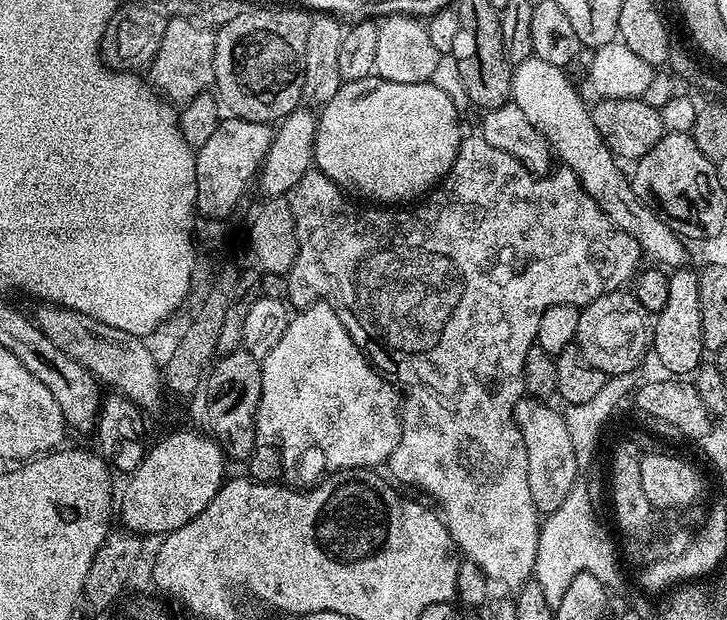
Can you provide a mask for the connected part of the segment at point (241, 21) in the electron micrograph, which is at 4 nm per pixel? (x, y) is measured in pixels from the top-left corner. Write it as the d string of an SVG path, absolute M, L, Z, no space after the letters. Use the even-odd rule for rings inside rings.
M299 6L252 8L214 32L213 78L219 103L237 120L275 125L301 107L306 38L313 17Z

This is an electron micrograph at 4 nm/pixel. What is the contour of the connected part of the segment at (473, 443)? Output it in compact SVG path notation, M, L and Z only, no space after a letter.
M479 134L473 136L465 135L460 142L460 149L456 155L454 166L450 166L448 173L444 175L443 180L427 193L419 202L413 203L411 206L365 206L363 203L357 202L355 199L349 198L346 195L345 189L339 188L330 178L326 178L326 174L322 174L318 170L309 170L306 174L302 174L302 178L298 178L298 182L292 187L290 199L292 201L292 213L296 216L296 233L298 234L298 254L294 258L294 266L286 273L288 277L288 294L286 297L287 303L293 309L309 308L311 304L321 302L335 302L337 305L342 304L355 318L359 326L370 336L376 338L383 344L385 352L394 362L395 370L386 374L387 379L396 385L397 389L402 390L402 427L400 430L400 441L394 450L394 454L389 458L386 468L387 471L392 471L392 476L396 480L401 480L404 484L409 484L412 488L421 488L428 496L433 496L440 503L439 511L442 513L442 519L448 526L448 532L452 535L453 545L457 549L464 551L463 555L470 562L474 562L488 577L493 585L501 584L504 588L513 588L519 590L528 583L533 575L535 566L535 551L538 550L538 540L540 534L541 521L538 519L538 513L534 506L534 498L530 498L530 478L526 470L526 446L520 437L520 430L516 426L514 418L514 406L525 395L524 390L524 367L526 366L526 354L531 350L536 343L536 335L538 334L538 318L542 318L542 314L550 306L562 306L563 304L574 304L583 306L594 302L598 298L602 298L608 292L615 292L623 289L624 284L633 279L638 271L636 263L642 260L640 247L634 242L634 238L630 238L622 230L618 230L614 226L614 222L610 222L610 218L606 218L606 214L598 206L598 202L594 202L594 198L590 196L580 184L578 179L569 168L560 166L551 174L536 174L534 175L526 166L522 166L522 162L518 162L518 158L514 158L510 154L506 154L506 150L498 150L498 146L490 146L490 142L486 142L484 137Z

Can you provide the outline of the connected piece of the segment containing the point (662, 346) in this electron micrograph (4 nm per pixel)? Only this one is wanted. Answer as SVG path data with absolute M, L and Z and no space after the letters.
M681 266L669 275L669 297L666 306L655 313L651 351L672 378L688 378L700 368L706 349L702 342L702 306L700 305L700 273Z

